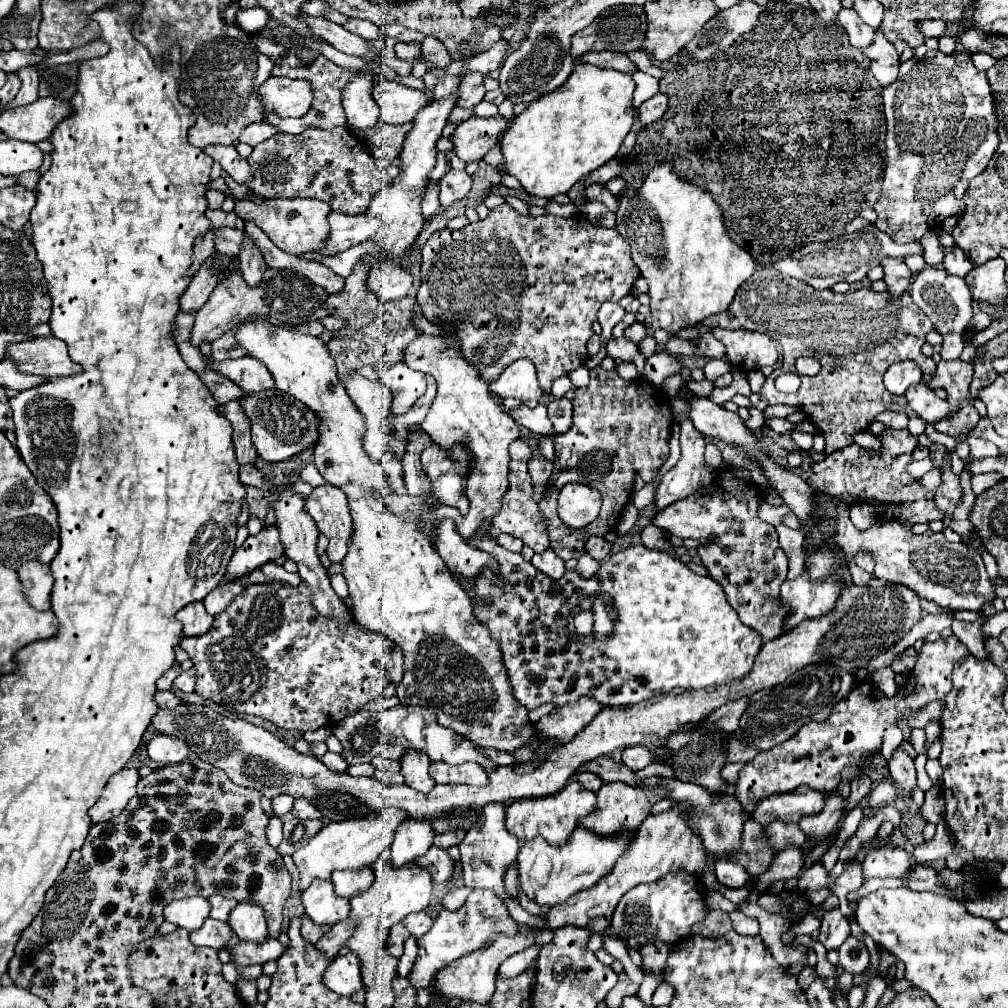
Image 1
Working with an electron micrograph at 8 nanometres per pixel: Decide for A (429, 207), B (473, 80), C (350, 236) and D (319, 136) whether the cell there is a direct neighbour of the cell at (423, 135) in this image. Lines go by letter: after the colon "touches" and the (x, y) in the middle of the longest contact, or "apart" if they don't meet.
A: touches (421, 208)
B: touches (458, 96)
C: touches (376, 216)
D: touches (374, 196)

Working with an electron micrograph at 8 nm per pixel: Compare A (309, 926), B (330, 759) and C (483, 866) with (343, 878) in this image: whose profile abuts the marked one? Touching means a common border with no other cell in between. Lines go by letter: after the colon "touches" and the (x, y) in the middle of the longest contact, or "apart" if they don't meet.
A: apart
B: apart
C: apart

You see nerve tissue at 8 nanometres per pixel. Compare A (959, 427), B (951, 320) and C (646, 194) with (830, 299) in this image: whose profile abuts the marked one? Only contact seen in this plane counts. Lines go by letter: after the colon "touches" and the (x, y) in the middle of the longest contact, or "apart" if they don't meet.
A: apart
B: touches (921, 310)
C: touches (732, 298)

